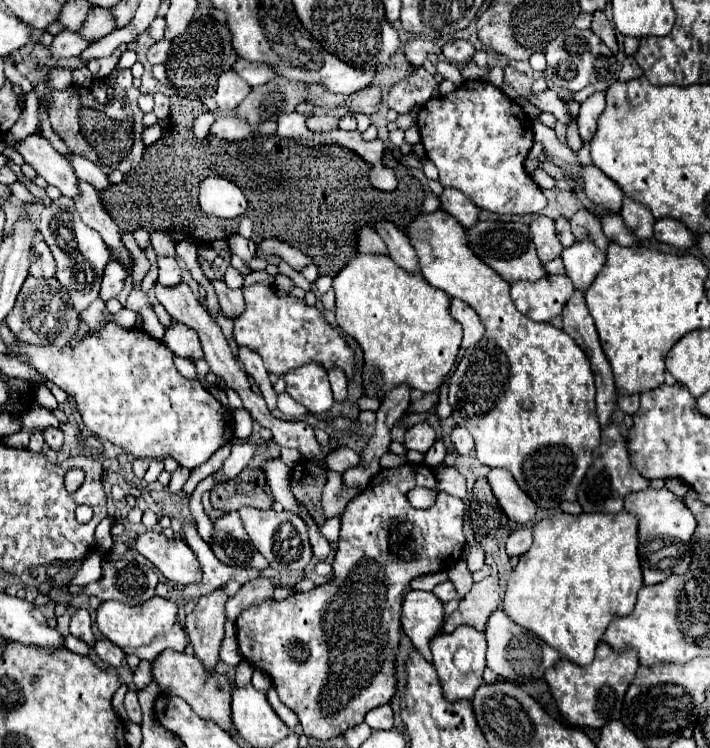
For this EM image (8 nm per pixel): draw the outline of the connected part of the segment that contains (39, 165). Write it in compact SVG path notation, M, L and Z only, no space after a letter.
M30 134L24 140L12 140L6 136L6 144L20 152L24 162L30 164L38 176L48 184L56 186L64 196L74 198L78 192L78 178L72 172L72 166L50 146L50 142L40 134Z

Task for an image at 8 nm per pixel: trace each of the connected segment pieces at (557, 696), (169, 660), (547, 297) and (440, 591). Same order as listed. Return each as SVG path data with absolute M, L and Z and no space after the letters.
M600 642L596 648L596 658L588 666L574 666L568 660L556 662L552 668L548 668L546 682L550 686L550 692L558 704L560 714L568 724L576 728L602 728L608 720L620 718L622 700L626 694L626 688L636 676L638 668L638 654L636 650L624 650L618 652L606 642Z
M164 650L152 662L152 674L154 674L154 680L156 680L156 684L158 684L158 688L164 696L178 696L178 698L186 700L200 718L212 720L220 728L224 728L228 732L234 732L232 720L230 720L232 686L228 684L228 680L224 676L218 676L218 674L208 676L204 672L204 666L200 666L200 660L196 660L196 656L190 656L190 654L184 654L184 652Z
M546 274L538 282L512 282L510 296L520 314L534 322L550 322L562 314L564 304L574 294L568 276Z
M448 580L448 582L442 582L442 584L438 584L438 586L434 586L434 590L432 590L442 602L448 602L448 600L454 600L454 598L458 598L458 592L456 592L456 588L454 588L454 584Z

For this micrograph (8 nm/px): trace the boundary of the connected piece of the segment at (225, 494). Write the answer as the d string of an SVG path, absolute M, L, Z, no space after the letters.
M244 468L234 480L226 484L216 484L210 490L212 508L220 512L238 512L244 506L270 508L272 494L268 492L264 474L260 468Z

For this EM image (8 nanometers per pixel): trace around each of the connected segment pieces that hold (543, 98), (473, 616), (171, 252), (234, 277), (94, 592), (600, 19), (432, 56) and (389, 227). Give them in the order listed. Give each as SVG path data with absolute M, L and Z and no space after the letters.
M546 90L546 92L542 92L542 94L530 94L528 98L524 98L524 102L534 104L540 112L550 112L550 114L554 114L554 116L560 118L560 122L564 122L564 124L568 124L568 120L570 120L570 116L568 116L568 112L566 112L566 108L564 108L562 98L560 98L556 92L552 92L552 90Z
M486 576L484 580L476 582L472 590L460 600L456 612L452 612L444 622L444 632L454 632L458 626L466 624L476 630L484 630L488 616L500 604L500 584L498 576Z
M150 232L150 241L157 257L163 255L176 256L175 246L171 241L169 232Z
M228 266L223 280L228 288L242 288L244 274L240 274L237 269Z
M136 556L134 560L104 562L100 580L85 586L69 584L67 589L73 595L85 593L100 600L118 600L128 606L138 606L154 596L156 584L158 574L154 566L146 558Z
M598 10L592 14L592 32L596 36L600 36L604 40L604 44L612 50L612 52L618 52L618 44L616 44L616 34L614 34L614 28L606 16L604 10Z
M420 36L414 38L414 40L410 40L410 42L406 44L404 52L406 52L406 58L408 58L414 66L424 66L426 60L436 60L438 54L442 54L442 50L440 50L438 44L430 42L430 40L424 40L424 38L420 38Z
M378 222L374 230L380 234L384 244L388 246L390 258L406 272L410 274L420 274L420 264L418 264L418 254L414 246L408 242L406 234L400 232L392 222Z

